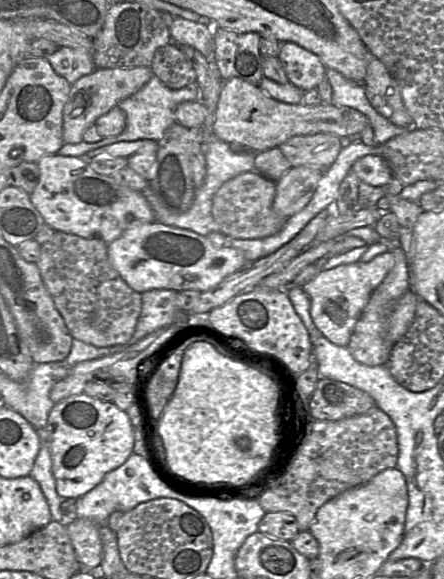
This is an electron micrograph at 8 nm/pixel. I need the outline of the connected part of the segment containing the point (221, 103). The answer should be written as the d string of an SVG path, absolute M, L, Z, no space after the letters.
M234 77L222 84L212 133L226 143L239 143L248 151L261 152L279 147L294 136L329 133L340 138L359 137L368 124L368 118L353 108L322 103L315 106L284 103L266 94L258 85Z

